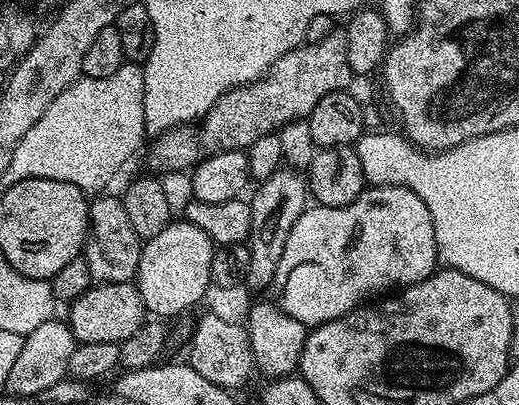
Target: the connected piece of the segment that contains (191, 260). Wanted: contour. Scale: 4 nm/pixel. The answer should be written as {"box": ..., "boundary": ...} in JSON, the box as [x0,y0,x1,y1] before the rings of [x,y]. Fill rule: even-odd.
{"box":[136,220,216,320],"boundary":[[[171,220],[156,236],[145,239],[140,252],[136,285],[147,311],[162,320],[190,310],[211,289],[210,273],[216,243],[196,224],[185,220]]]}

